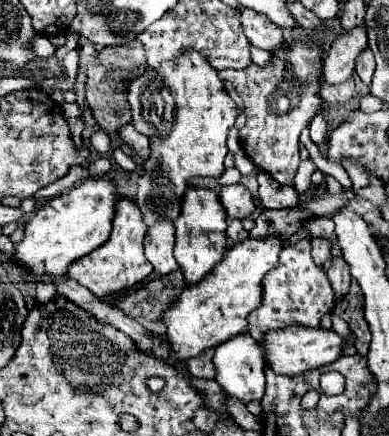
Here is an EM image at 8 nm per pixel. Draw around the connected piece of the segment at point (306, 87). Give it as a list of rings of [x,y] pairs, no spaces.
[[[295,42],[293,46],[283,46],[279,54],[273,54],[271,66],[257,66],[251,64],[243,70],[221,70],[219,76],[233,84],[235,92],[243,100],[247,124],[239,130],[239,142],[245,154],[251,158],[255,166],[259,166],[263,172],[267,172],[273,180],[279,184],[293,184],[293,178],[299,168],[299,134],[301,130],[313,120],[315,114],[321,112],[323,100],[317,96],[319,92],[319,74],[321,74],[321,48],[313,46],[309,42]]]

